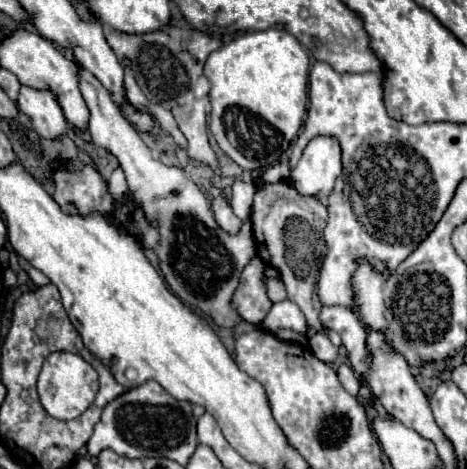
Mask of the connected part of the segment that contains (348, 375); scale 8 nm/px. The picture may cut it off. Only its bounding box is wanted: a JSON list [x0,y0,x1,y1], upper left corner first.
[336,364,360,396]

